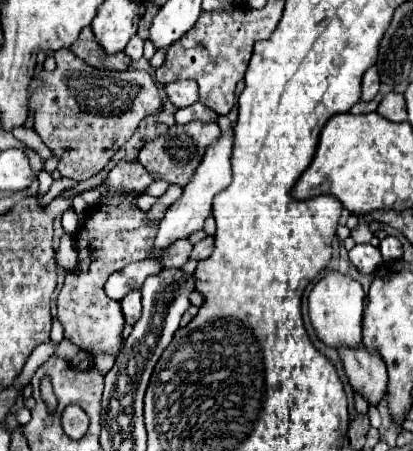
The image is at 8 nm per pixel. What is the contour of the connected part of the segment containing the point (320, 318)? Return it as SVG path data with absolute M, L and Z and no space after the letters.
M328 272L326 278L318 280L308 298L310 320L316 336L330 348L352 348L362 342L362 310L364 310L364 290L362 286L346 278L342 272Z

